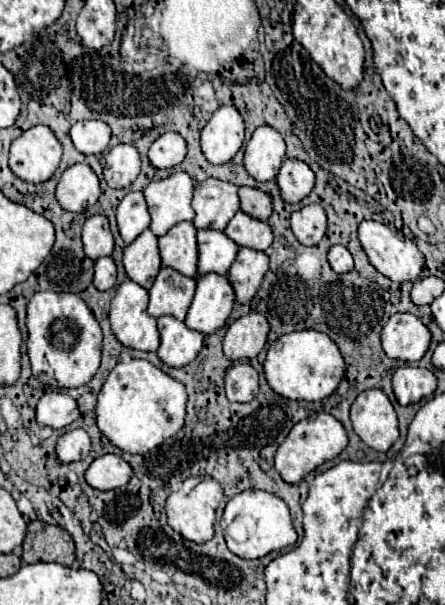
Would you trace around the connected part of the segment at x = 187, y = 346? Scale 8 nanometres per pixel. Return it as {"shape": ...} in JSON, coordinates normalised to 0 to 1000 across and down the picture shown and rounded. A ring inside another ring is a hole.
{"shape":[[[357,524],[353,540],[362,557],[353,587],[380,607],[416,607],[456,574],[456,554],[429,547],[411,531],[398,531],[393,524]]]}

